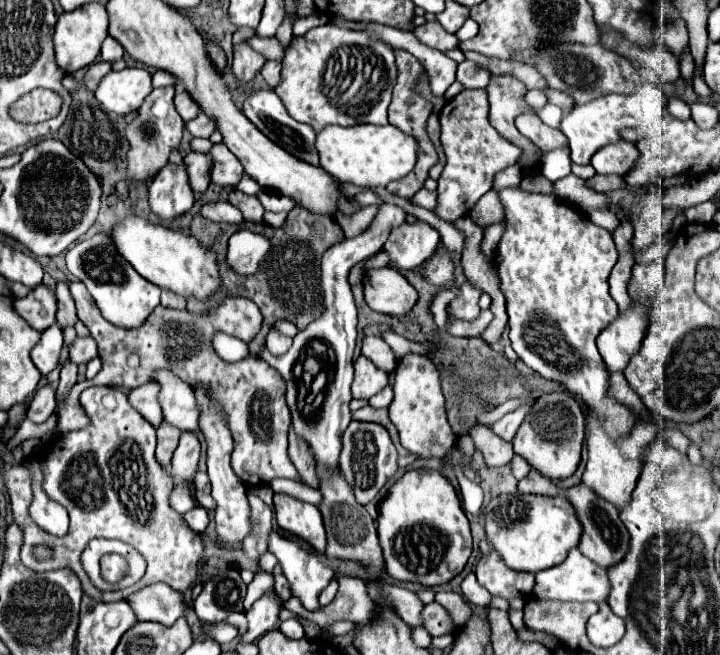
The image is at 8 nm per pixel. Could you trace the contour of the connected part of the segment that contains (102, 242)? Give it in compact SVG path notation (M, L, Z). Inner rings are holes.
M98 233L82 243L76 243L66 253L66 265L68 271L88 287L98 309L102 311L102 317L118 327L124 329L140 327L146 321L146 317L154 311L154 307L160 305L160 287L140 277L132 269L132 265L116 253L106 233Z

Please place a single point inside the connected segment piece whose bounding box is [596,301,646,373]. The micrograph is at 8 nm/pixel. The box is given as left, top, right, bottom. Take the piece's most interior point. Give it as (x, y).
(618, 342)

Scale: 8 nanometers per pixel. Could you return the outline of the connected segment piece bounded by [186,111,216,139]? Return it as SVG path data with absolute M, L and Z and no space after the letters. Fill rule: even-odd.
M200 111L196 119L192 119L192 121L186 123L186 129L190 131L192 137L204 137L204 139L208 139L216 127L214 127L214 123L210 123L210 119Z

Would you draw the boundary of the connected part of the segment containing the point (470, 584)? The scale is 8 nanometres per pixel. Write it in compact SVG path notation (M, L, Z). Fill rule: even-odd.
M470 573L464 583L462 583L462 593L464 593L464 599L470 603L470 605L476 605L476 607L490 607L490 601L492 601L492 595L484 589L484 587L478 587L478 581L476 581L476 575Z

